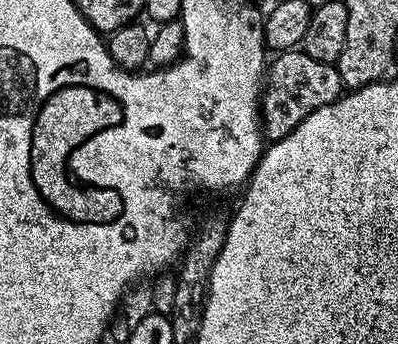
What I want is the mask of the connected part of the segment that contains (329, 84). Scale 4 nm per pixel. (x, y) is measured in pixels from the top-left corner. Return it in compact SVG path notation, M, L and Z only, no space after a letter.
M302 49L283 50L278 58L269 63L264 75L262 97L260 99L260 121L262 133L270 142L278 142L288 132L292 132L316 108L332 104L343 93L340 72L333 62L312 60Z

